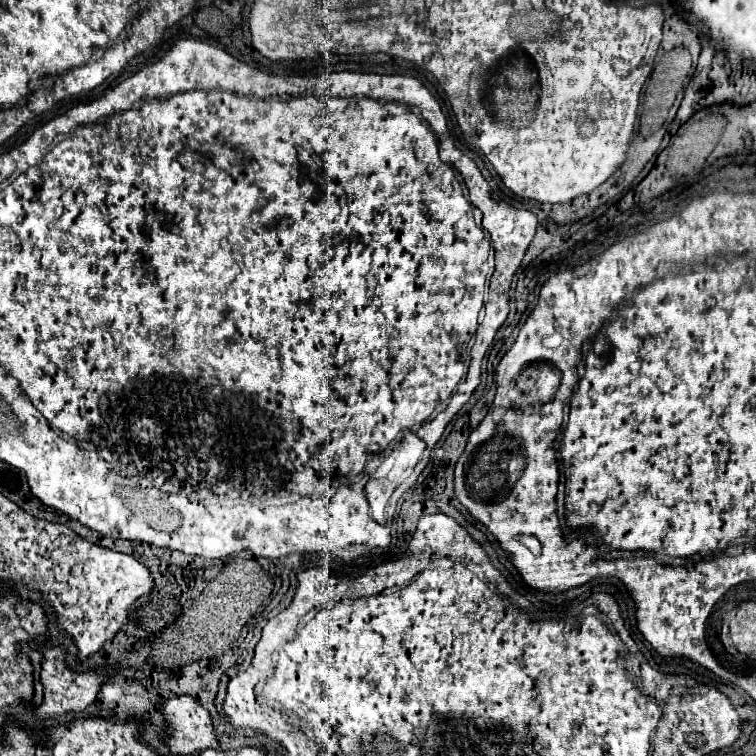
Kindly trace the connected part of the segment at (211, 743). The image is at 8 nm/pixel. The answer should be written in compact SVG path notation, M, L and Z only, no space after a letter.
M177 696L171 698L163 704L163 716L171 724L171 734L165 736L165 744L173 754L193 754L197 750L207 750L207 748L219 748L219 740L213 734L213 724L211 724L211 714L205 710L193 696Z

